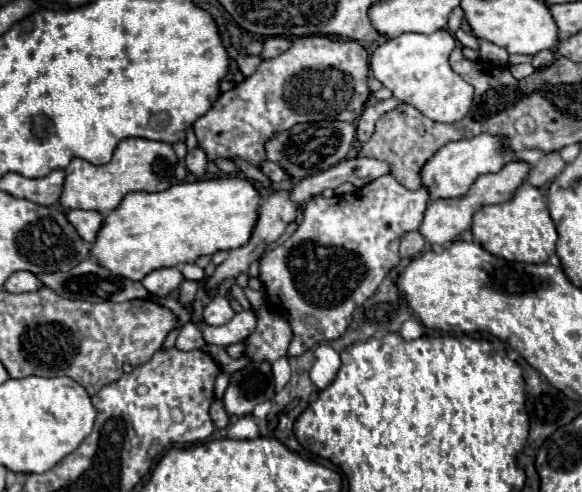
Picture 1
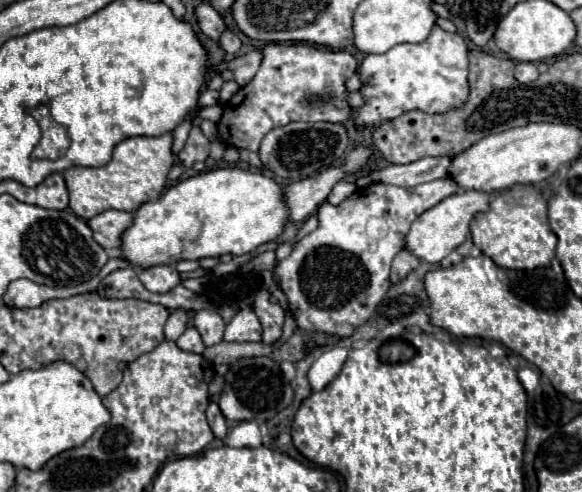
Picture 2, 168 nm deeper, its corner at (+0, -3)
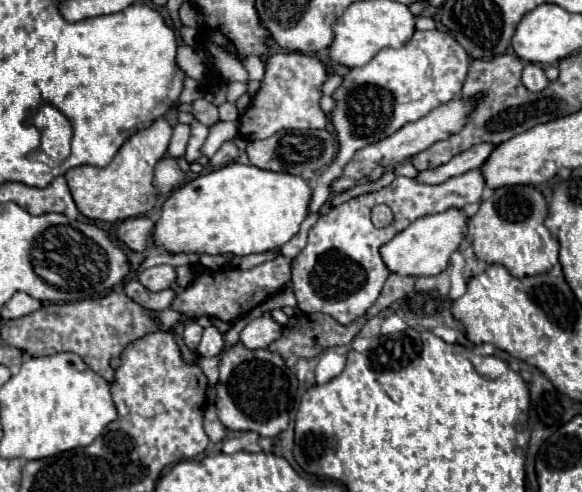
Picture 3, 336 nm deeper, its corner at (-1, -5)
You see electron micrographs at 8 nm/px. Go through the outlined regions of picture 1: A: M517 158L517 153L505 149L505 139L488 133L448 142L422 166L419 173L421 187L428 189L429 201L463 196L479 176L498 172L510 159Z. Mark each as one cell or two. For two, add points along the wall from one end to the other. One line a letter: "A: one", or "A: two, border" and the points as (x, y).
A: one

